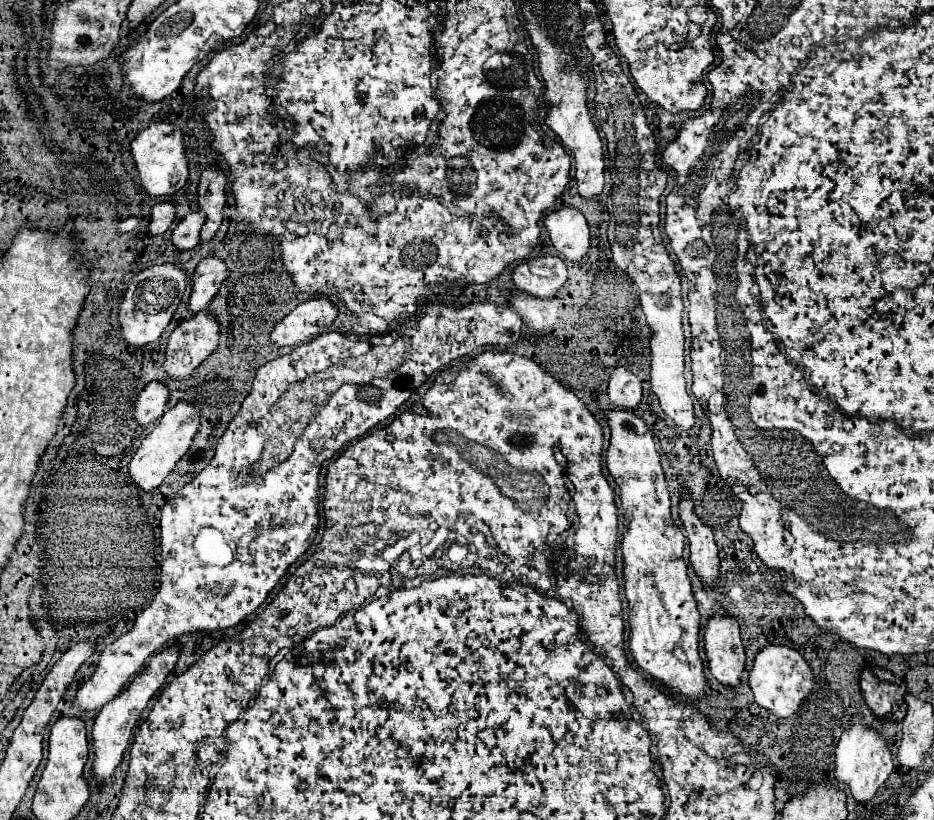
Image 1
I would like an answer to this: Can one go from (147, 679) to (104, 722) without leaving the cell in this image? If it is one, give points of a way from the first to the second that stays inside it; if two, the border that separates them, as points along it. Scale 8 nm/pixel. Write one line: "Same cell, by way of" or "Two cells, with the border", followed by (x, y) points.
Same cell, by way of (103, 721)

